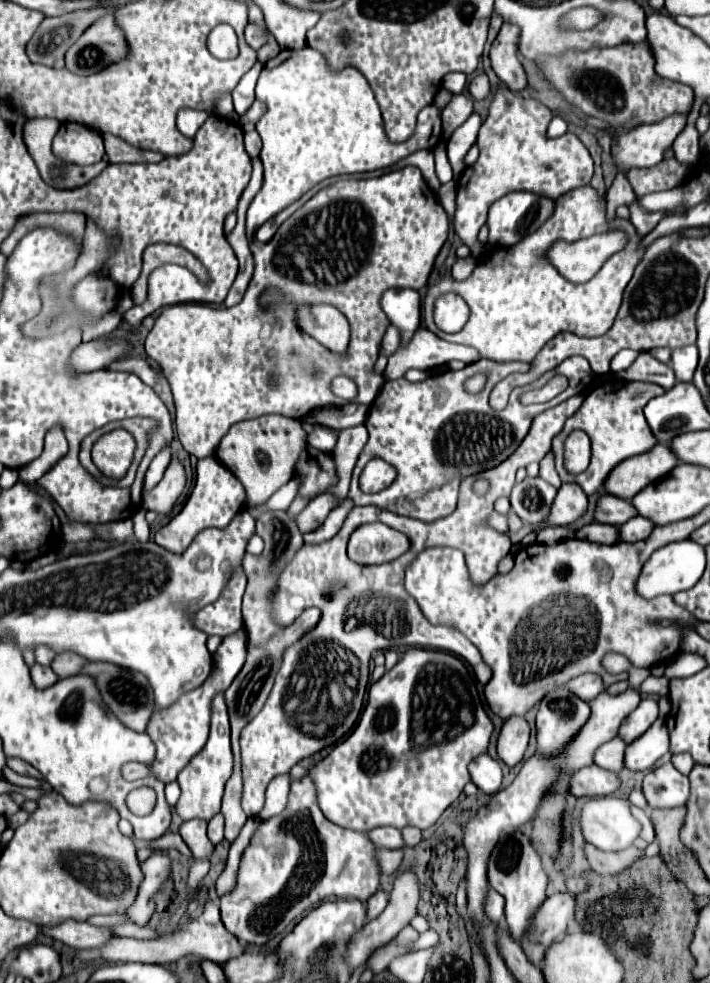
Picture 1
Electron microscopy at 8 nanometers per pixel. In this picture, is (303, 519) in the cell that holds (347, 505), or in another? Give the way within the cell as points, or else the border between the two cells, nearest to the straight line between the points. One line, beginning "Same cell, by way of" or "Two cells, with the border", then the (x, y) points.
Two cells, with the border (303, 534), (315, 531), (320, 527), (341, 500)

